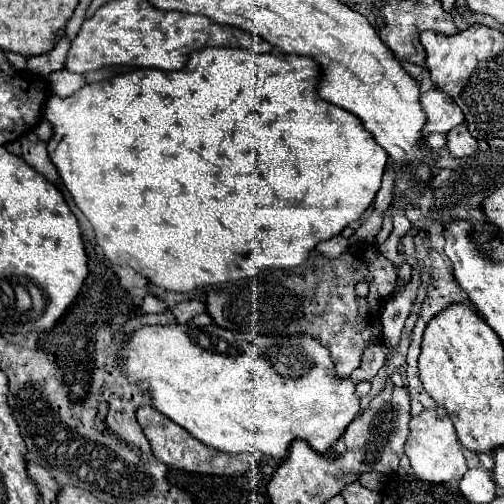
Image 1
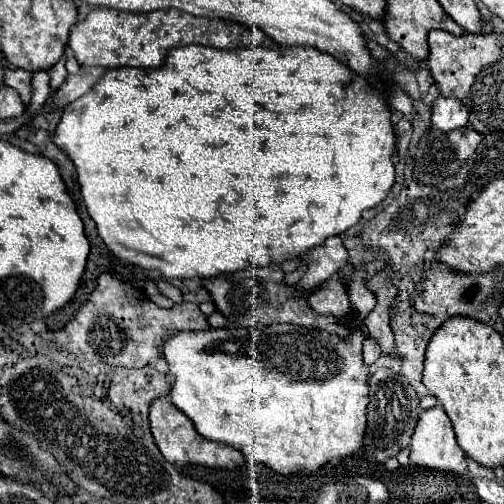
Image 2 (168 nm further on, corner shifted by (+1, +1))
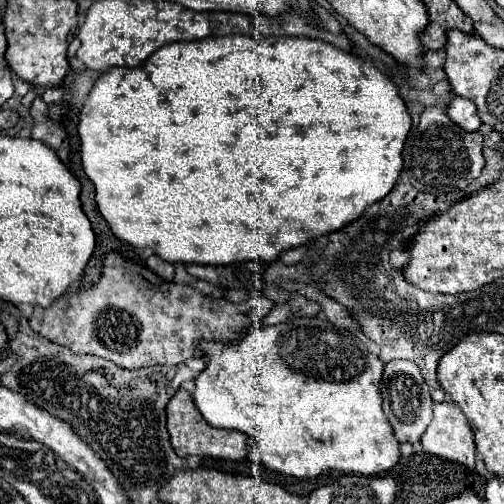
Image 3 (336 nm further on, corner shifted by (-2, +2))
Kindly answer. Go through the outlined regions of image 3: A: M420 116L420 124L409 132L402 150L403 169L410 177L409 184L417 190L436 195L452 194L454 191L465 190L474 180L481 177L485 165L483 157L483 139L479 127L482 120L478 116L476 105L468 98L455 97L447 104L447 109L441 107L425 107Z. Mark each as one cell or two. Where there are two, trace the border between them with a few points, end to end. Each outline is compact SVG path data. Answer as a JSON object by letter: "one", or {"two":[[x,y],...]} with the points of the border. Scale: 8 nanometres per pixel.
{"A":{"two":[[445,110],[445,114],[455,124],[466,130],[477,131]]}}

